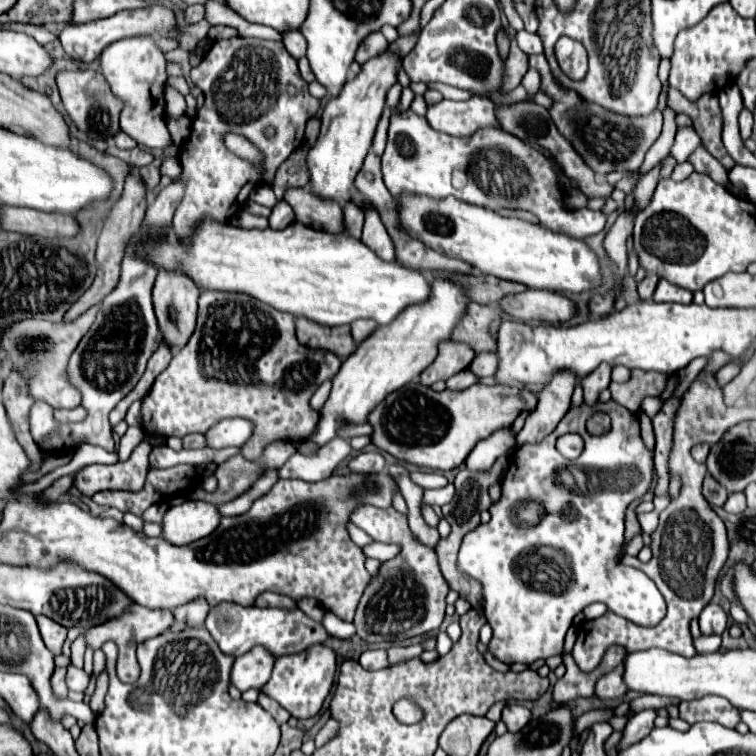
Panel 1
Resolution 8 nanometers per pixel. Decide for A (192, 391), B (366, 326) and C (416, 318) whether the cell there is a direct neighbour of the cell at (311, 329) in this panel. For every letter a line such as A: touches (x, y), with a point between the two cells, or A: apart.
A: touches (310, 346)
B: touches (351, 335)
C: touches (350, 353)

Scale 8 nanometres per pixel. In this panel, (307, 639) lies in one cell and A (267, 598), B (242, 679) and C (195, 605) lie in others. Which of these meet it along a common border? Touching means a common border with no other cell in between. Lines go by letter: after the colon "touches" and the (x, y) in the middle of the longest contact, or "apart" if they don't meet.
A: touches (274, 606)
B: touches (258, 645)
C: touches (206, 616)

